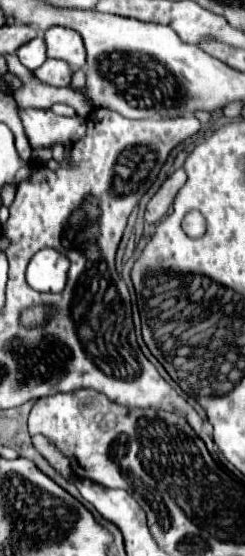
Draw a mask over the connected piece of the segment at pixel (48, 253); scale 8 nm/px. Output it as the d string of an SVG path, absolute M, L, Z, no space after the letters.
M53 248L40 249L26 267L26 283L36 291L60 293L66 285L70 261L64 253Z

